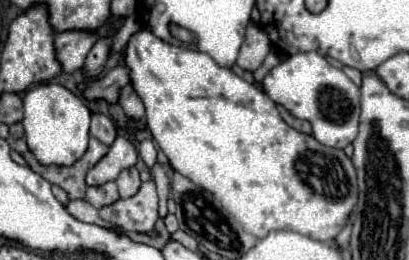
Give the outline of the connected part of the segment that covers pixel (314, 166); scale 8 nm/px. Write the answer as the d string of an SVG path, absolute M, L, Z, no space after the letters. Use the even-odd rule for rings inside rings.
M139 29L131 35L125 49L125 67L129 69L133 89L137 89L145 105L147 127L159 149L167 155L169 165L183 177L189 177L197 187L213 193L247 233L265 237L275 229L291 229L317 241L337 237L357 203L355 169L341 149L325 147L311 135L291 129L267 93L243 81L231 69L217 65L207 53L169 45L149 33L149 29ZM303 153L305 171L297 171Z

